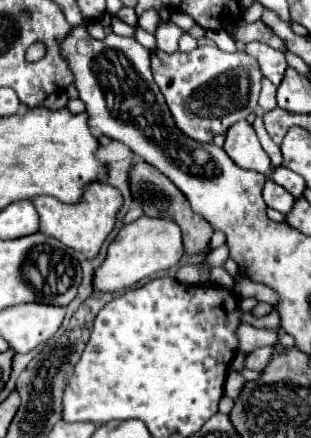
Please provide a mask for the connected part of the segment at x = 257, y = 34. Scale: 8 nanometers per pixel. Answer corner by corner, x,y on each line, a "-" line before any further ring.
262,20
248,24
248,26
238,26
234,38
238,38
238,40
258,40
258,42
266,42
268,46
278,48
282,52
286,50
286,44

